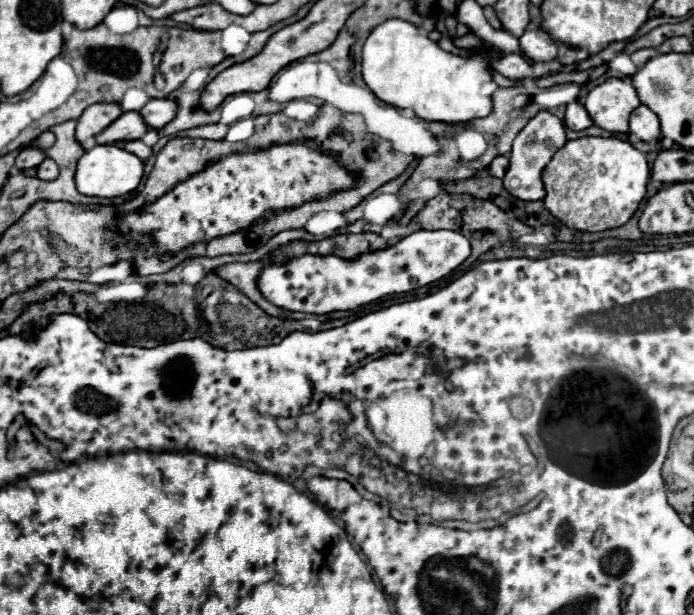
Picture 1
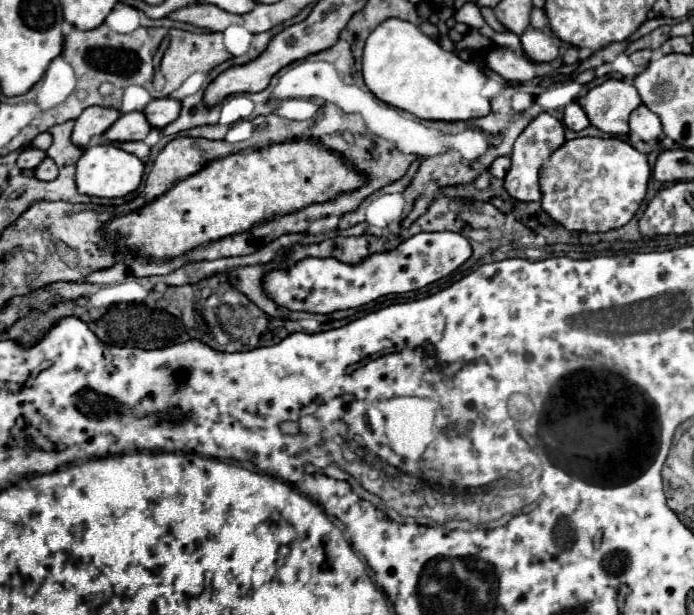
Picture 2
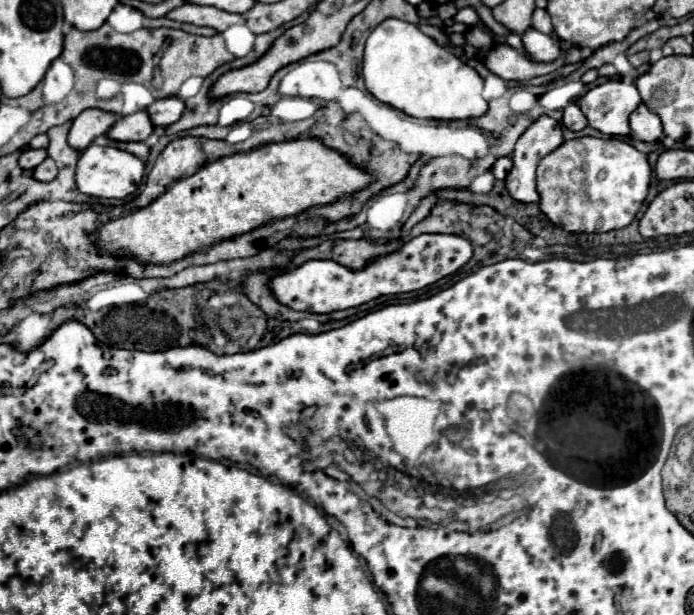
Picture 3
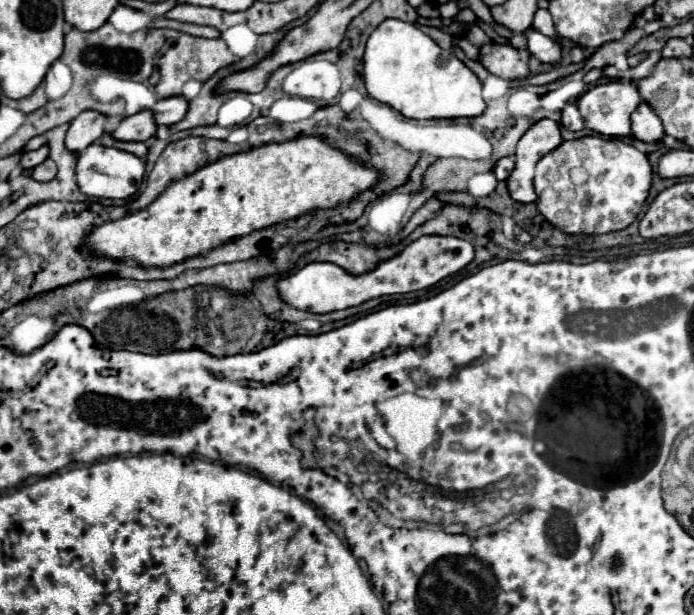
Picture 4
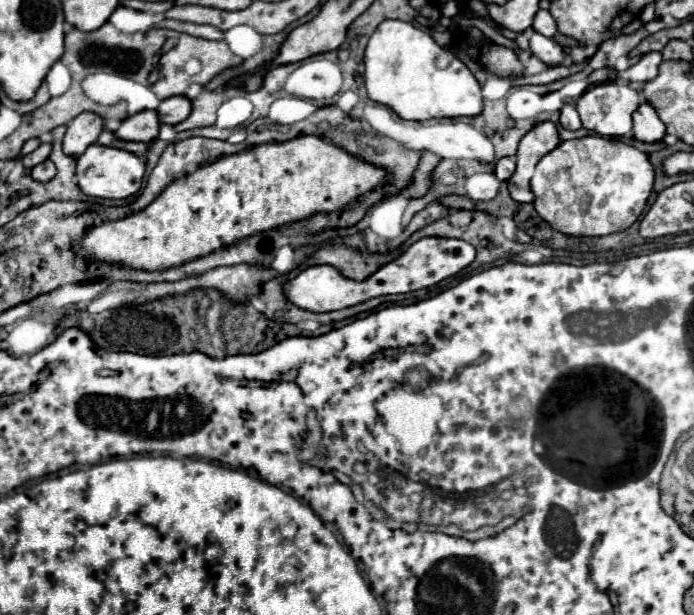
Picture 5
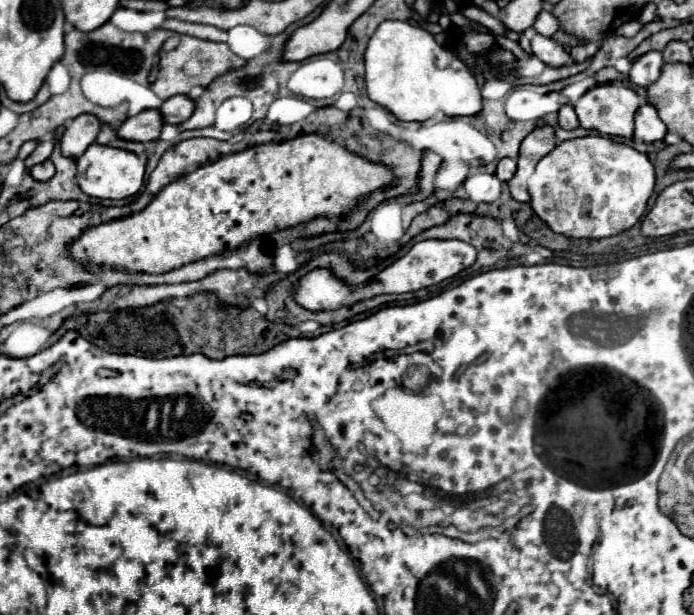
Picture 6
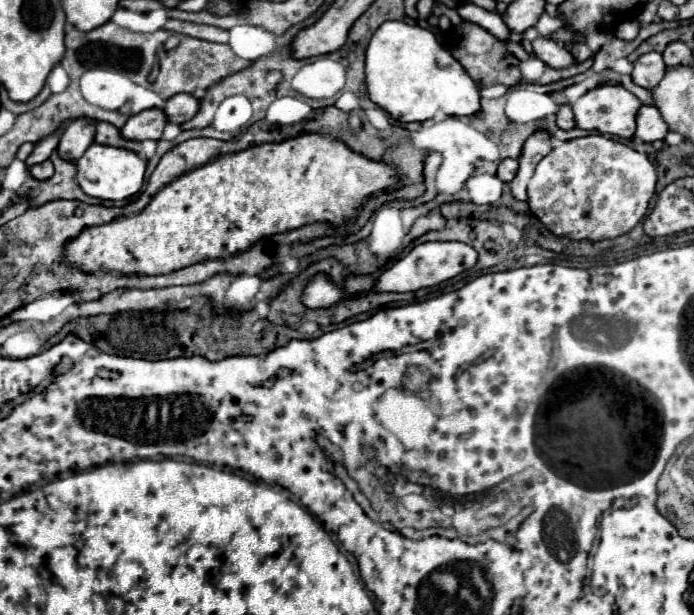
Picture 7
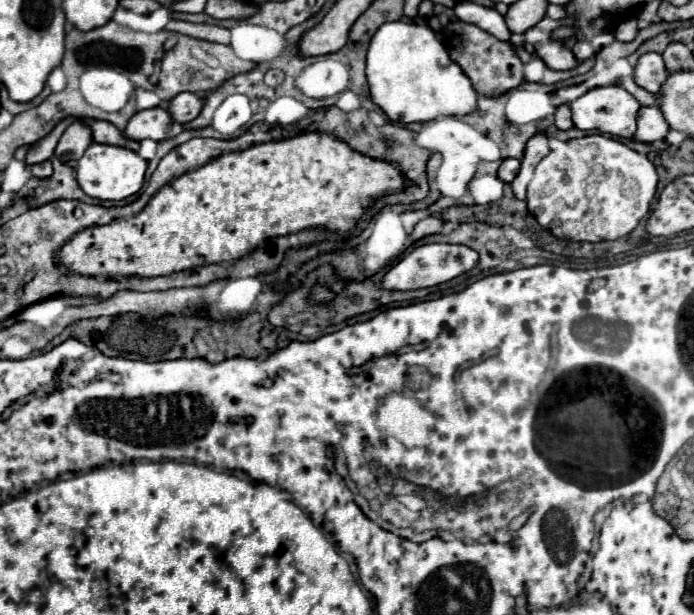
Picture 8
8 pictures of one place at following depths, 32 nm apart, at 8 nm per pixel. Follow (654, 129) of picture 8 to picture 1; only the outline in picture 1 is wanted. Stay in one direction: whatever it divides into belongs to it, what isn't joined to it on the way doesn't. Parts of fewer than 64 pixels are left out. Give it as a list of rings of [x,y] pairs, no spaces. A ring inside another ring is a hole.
[[[638,106],[630,116],[630,132],[644,142],[654,142],[662,138],[660,120],[648,106]]]

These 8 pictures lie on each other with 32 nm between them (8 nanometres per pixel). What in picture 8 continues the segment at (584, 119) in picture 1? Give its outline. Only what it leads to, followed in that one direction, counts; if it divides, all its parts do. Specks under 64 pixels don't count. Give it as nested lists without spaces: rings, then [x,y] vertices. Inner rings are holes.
[[[564,104],[564,106],[558,106],[556,108],[556,114],[554,114],[554,124],[558,130],[568,130],[572,128],[572,118],[570,118],[570,106]]]

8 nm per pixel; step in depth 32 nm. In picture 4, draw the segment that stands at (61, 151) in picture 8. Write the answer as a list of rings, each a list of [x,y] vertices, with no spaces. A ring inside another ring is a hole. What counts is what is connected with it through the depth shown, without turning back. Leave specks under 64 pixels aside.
[[[86,110],[78,114],[66,132],[66,150],[80,154],[84,148],[88,148],[92,142],[96,142],[106,132],[108,118],[100,112]]]

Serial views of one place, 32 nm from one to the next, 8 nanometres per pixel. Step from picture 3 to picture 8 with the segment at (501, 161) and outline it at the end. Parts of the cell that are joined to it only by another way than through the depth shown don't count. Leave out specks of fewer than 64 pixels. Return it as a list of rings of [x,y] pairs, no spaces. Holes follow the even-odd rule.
[[[506,158],[506,160],[502,160],[500,170],[498,170],[498,178],[500,178],[502,182],[512,182],[512,180],[516,178],[518,168],[520,168],[520,160],[516,160],[516,158]]]

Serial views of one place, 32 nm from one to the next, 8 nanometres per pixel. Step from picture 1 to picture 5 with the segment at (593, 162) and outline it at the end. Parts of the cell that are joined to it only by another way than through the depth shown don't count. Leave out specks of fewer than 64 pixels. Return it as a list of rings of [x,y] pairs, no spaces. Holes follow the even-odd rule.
[[[604,136],[560,142],[538,162],[530,180],[536,212],[566,236],[608,236],[630,228],[640,218],[652,186],[654,168],[648,156]]]

